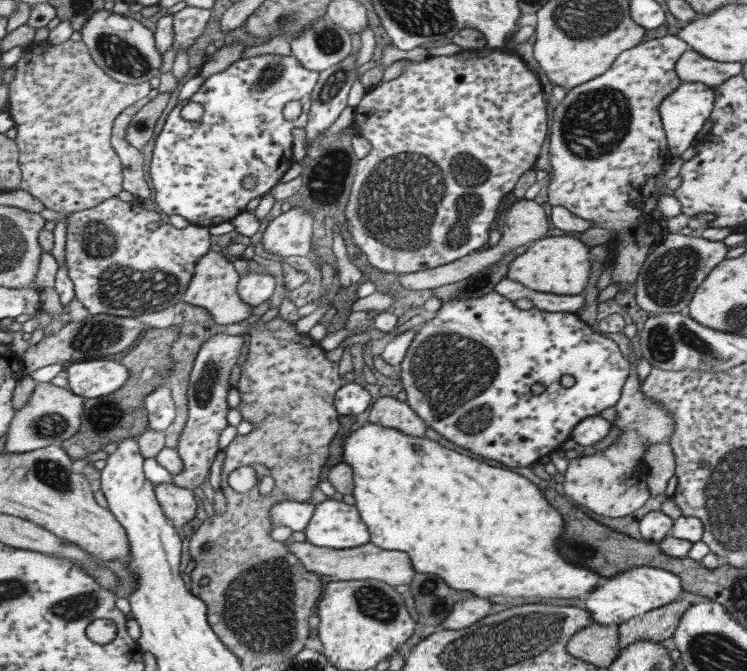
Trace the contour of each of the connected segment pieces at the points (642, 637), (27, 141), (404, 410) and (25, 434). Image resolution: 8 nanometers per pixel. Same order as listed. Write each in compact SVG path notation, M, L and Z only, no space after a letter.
M682 596L665 606L654 608L649 612L639 613L628 621L622 622L618 628L618 650L629 646L630 642L660 642L672 636L677 628L680 616L690 605L690 599Z
M67 39L61 44L25 45L21 57L11 66L13 79L8 86L8 113L15 128L21 180L18 188L33 195L45 208L67 215L93 208L122 190L119 157L113 151L110 136L114 118L136 100L146 97L148 82L125 84L109 78L90 57L87 45Z
M395 397L379 398L367 416L368 423L393 427L395 431L409 436L424 436L426 425L409 409L406 402L399 402Z
M50 382L35 385L27 403L14 410L13 419L7 428L5 437L5 453L25 453L44 446L60 446L79 429L80 414L84 398L72 394L69 390L57 388Z

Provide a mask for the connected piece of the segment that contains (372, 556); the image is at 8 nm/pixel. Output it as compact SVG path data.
M293 541L286 546L286 549L297 558L305 570L314 572L317 575L331 576L336 581L371 579L394 587L398 584L408 585L413 576L415 576L415 571L411 568L407 553L400 550L385 550L375 546L373 543L335 550L313 546L307 541Z

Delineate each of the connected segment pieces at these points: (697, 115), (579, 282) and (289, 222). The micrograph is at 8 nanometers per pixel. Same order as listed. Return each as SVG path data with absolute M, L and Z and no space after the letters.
M682 82L671 94L668 94L658 106L660 121L665 133L668 151L677 157L695 141L695 134L709 119L714 99L714 87L700 82Z
M561 235L540 238L530 242L522 254L515 255L507 265L506 277L537 292L565 294L565 296L579 295L583 292L590 273L591 261L588 249L587 245L574 237Z
M290 208L268 222L261 244L265 252L281 258L306 255L310 249L312 218L308 210Z

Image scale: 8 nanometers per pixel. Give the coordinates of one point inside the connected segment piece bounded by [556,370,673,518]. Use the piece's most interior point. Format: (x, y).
(611, 483)

